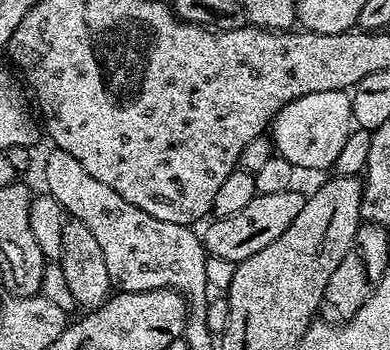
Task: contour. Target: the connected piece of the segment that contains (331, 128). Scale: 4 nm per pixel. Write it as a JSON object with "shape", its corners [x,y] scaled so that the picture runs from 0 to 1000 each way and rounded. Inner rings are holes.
{"shape":[[[890,260],[800,263],[790,274],[769,274],[769,286],[749,286],[703,334],[697,346],[697,403],[705,431],[718,449],[746,463],[767,489],[844,489],[854,477],[862,446],[872,446],[872,423],[882,423],[882,400],[892,400],[900,369],[897,269]]]}

